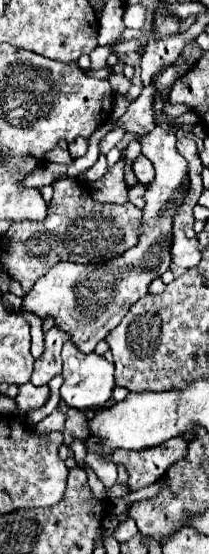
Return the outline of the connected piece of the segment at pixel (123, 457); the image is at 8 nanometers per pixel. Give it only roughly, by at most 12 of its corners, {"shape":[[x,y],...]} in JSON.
{"shape":[[176,437],[144,451],[116,449],[108,459],[128,469],[130,491],[156,483],[184,459]]}

